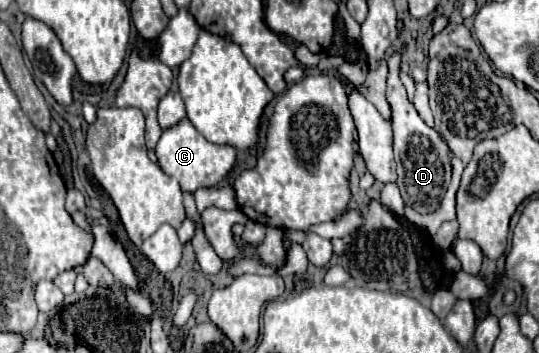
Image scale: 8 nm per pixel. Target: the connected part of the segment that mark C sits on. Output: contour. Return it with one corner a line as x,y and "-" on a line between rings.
187,118
181,120
177,126
163,130
155,152
157,152
161,170
167,176
175,178
183,192
191,192
191,194
199,188
211,188
215,184
221,184
231,172
237,158
237,152
233,146
217,146
207,142

